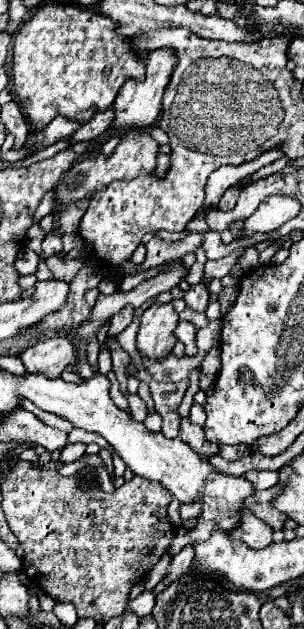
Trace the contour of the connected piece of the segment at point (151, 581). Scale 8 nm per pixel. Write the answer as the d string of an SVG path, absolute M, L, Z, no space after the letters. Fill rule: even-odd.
M165 553L161 559L158 561L156 566L147 575L147 582L145 584L145 590L149 588L154 588L163 578L163 574L169 565L171 556Z

